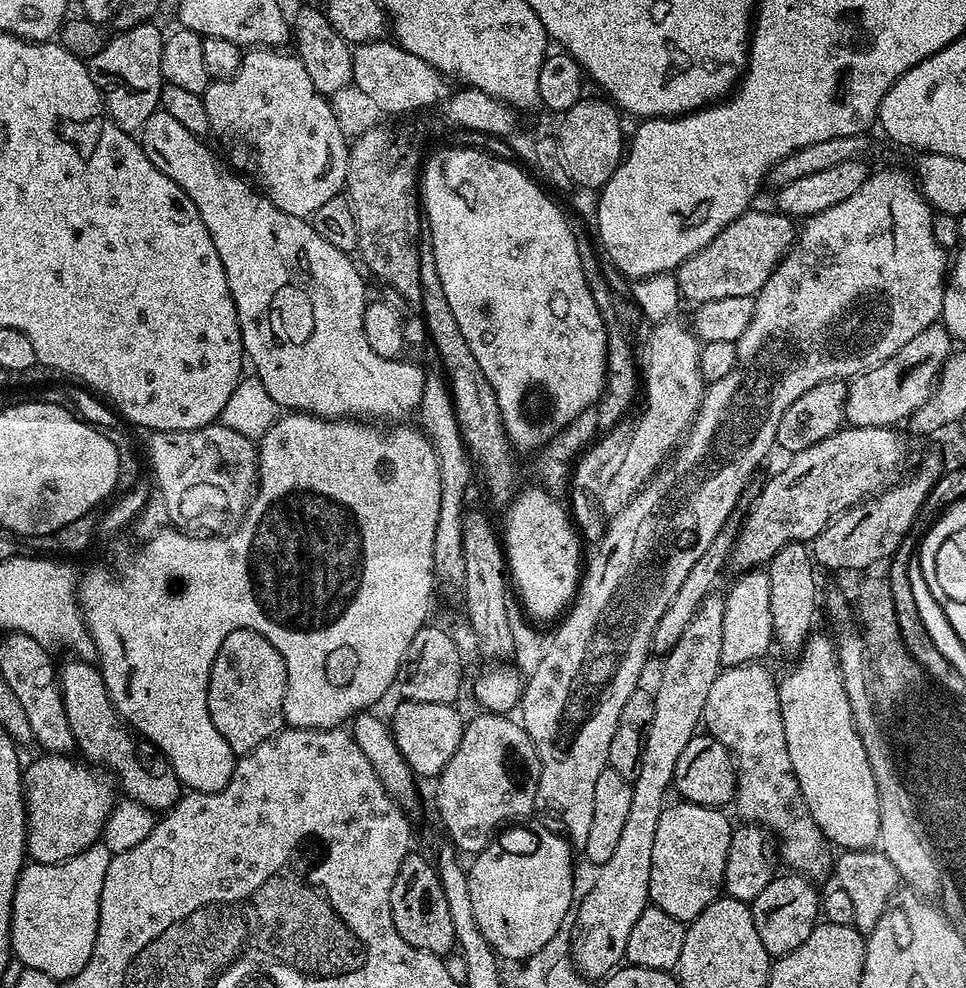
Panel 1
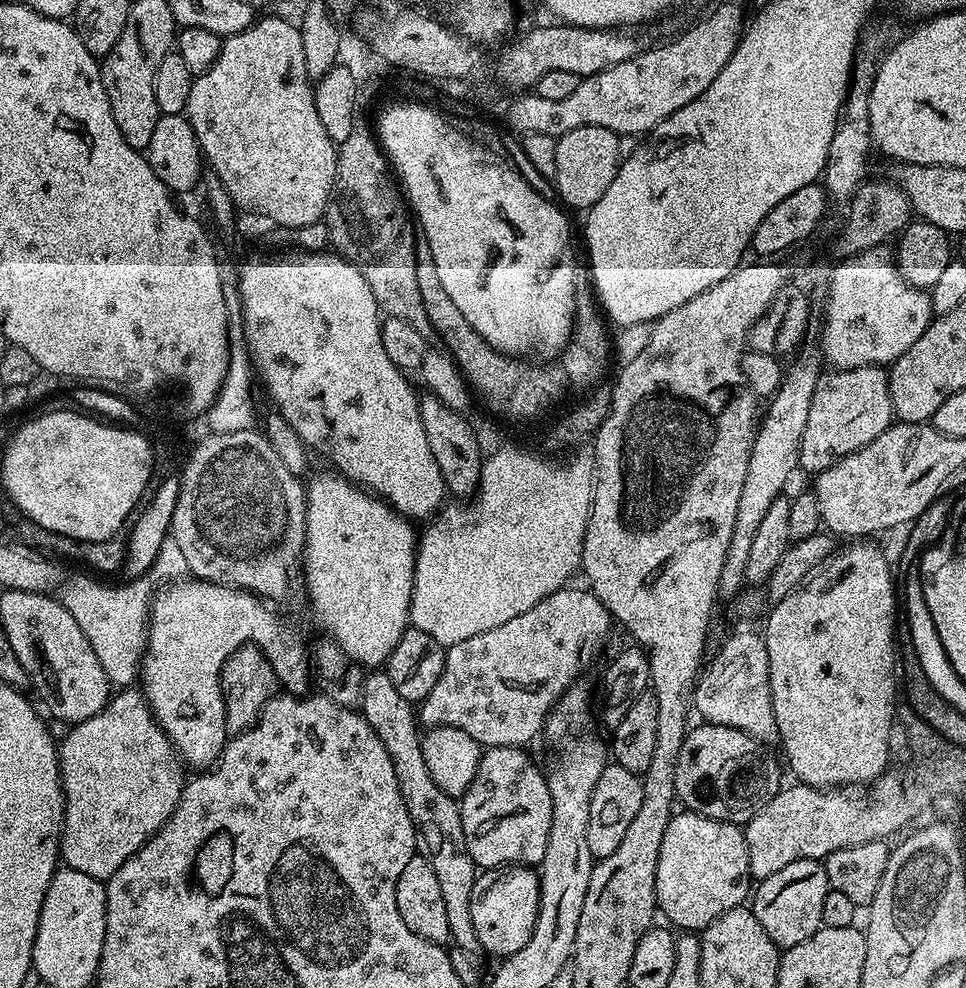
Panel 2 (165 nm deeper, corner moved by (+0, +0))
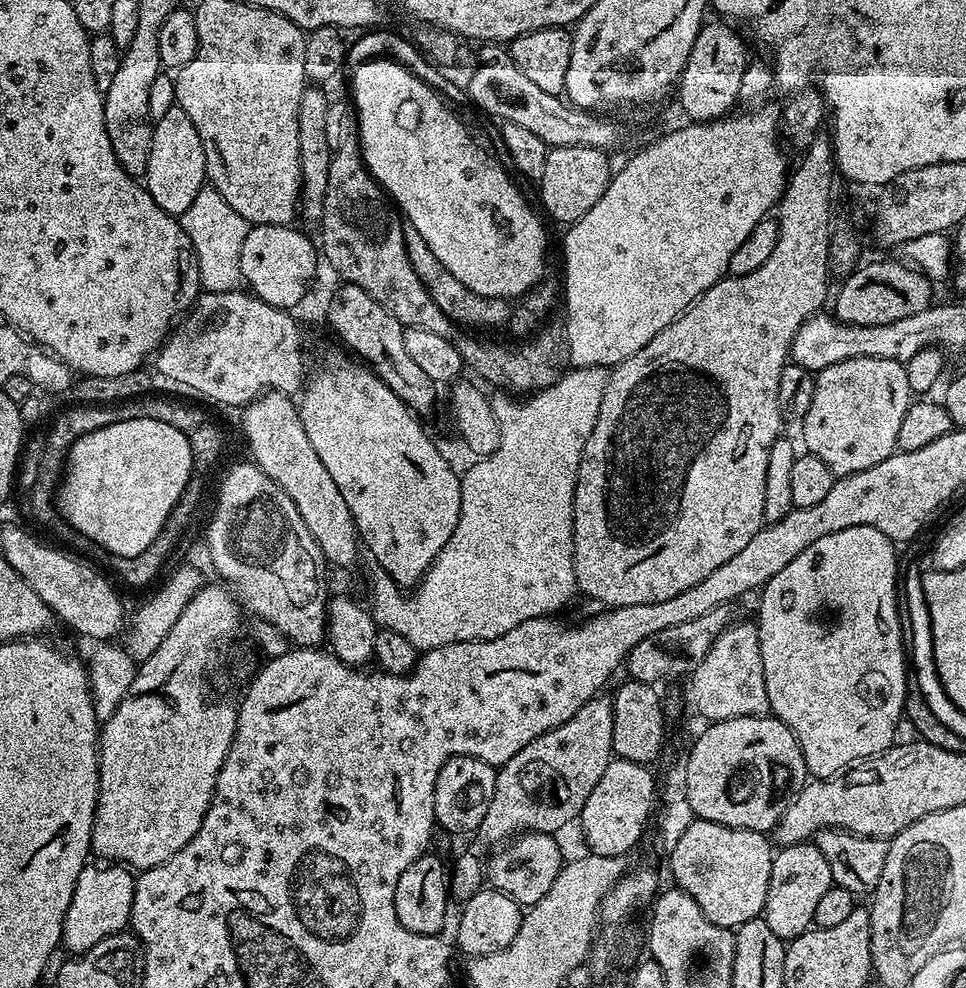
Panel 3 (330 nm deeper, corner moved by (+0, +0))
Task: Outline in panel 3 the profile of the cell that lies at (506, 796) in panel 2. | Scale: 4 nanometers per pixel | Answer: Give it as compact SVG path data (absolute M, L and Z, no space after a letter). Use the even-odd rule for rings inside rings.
M526 832L507 841L499 850L493 851L496 853L489 860L486 860L487 883L499 892L504 892L510 898L514 898L521 906L535 906L539 900L546 898L550 886L554 886L554 878L558 878L561 868L566 863L566 856L560 853L560 844L556 840L559 839L547 832Z

